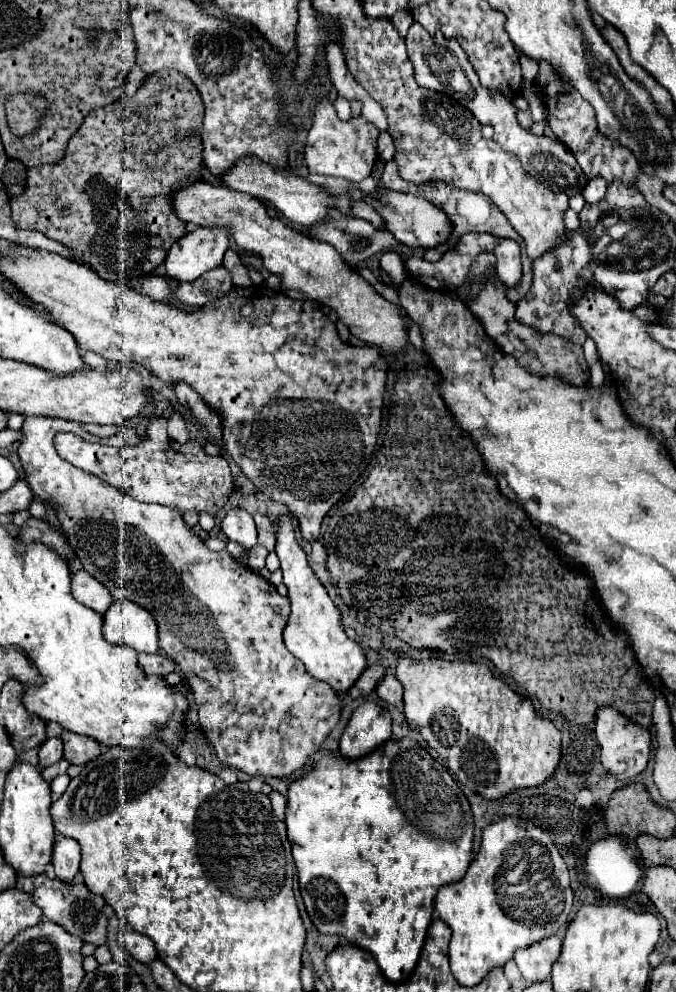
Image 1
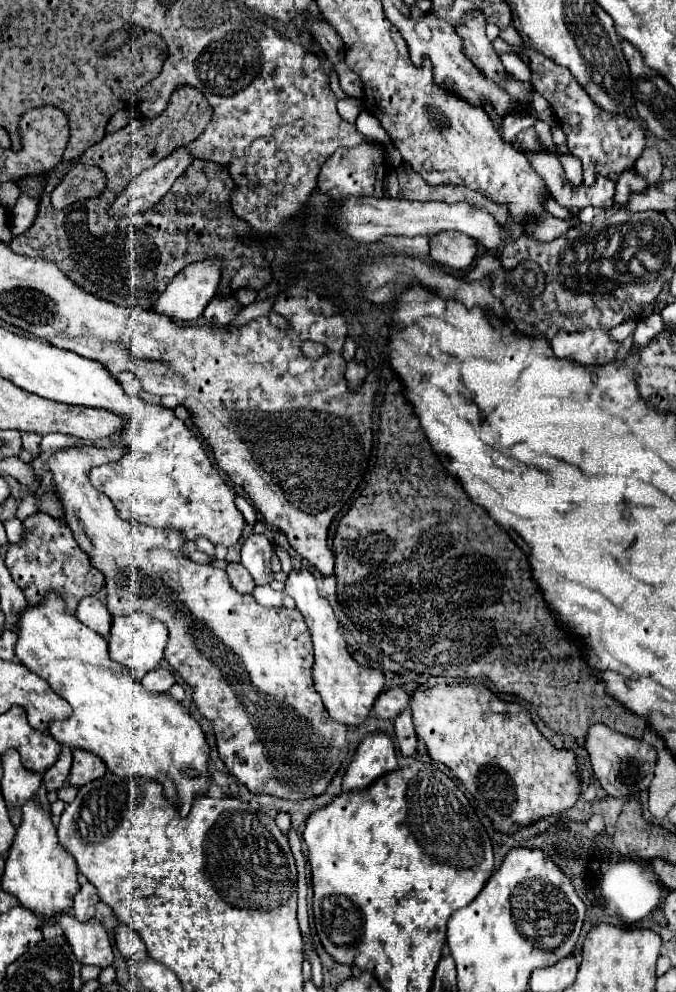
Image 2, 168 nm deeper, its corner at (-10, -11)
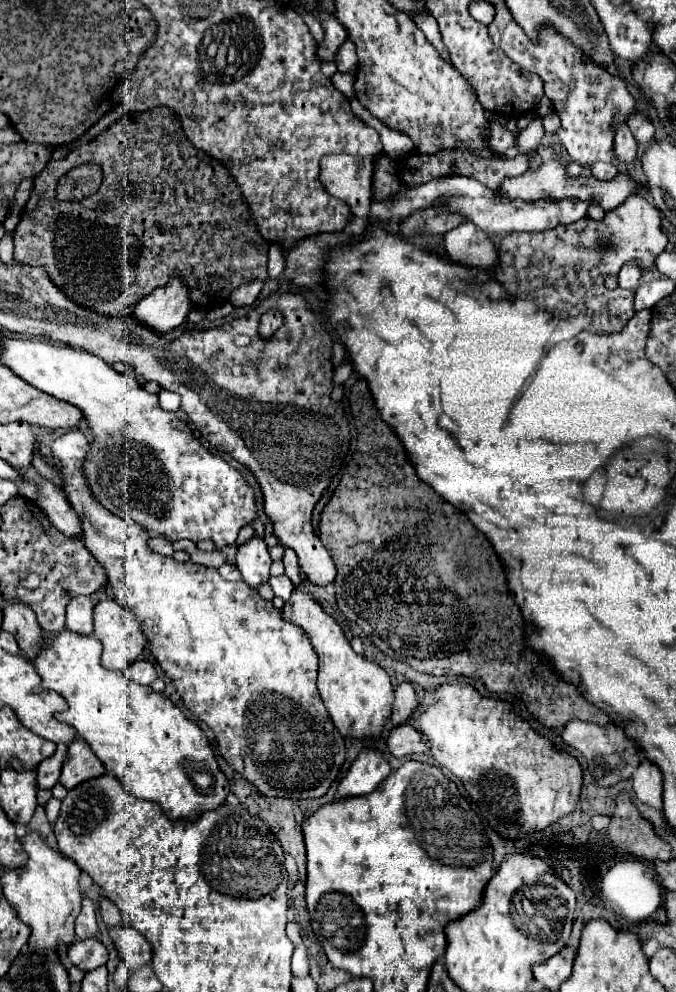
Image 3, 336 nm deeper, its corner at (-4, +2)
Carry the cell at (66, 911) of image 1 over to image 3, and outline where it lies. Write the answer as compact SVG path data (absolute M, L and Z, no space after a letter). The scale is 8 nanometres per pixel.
M97 938L77 940L73 946L69 946L67 956L83 972L91 972L91 970L107 964L107 950Z

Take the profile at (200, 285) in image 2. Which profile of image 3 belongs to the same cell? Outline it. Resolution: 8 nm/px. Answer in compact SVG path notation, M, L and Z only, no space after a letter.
M175 276L163 288L155 288L151 296L145 296L133 312L137 324L167 334L181 326L191 310L191 300L187 296L187 288L183 288L183 280Z

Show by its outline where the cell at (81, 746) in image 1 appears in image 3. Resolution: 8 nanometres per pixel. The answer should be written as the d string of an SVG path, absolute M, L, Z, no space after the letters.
M77 738L75 742L69 744L67 760L63 764L61 780L59 780L67 790L79 786L81 782L85 782L89 778L97 778L103 774L105 774L105 766L93 754L93 750L89 748L89 744L83 738Z

